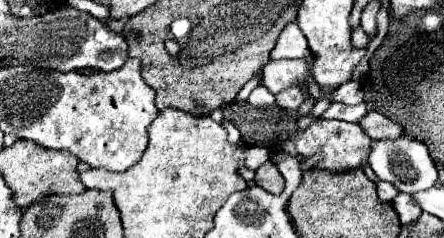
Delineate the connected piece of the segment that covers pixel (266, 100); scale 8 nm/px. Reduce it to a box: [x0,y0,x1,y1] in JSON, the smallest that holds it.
[248,86,275,110]

